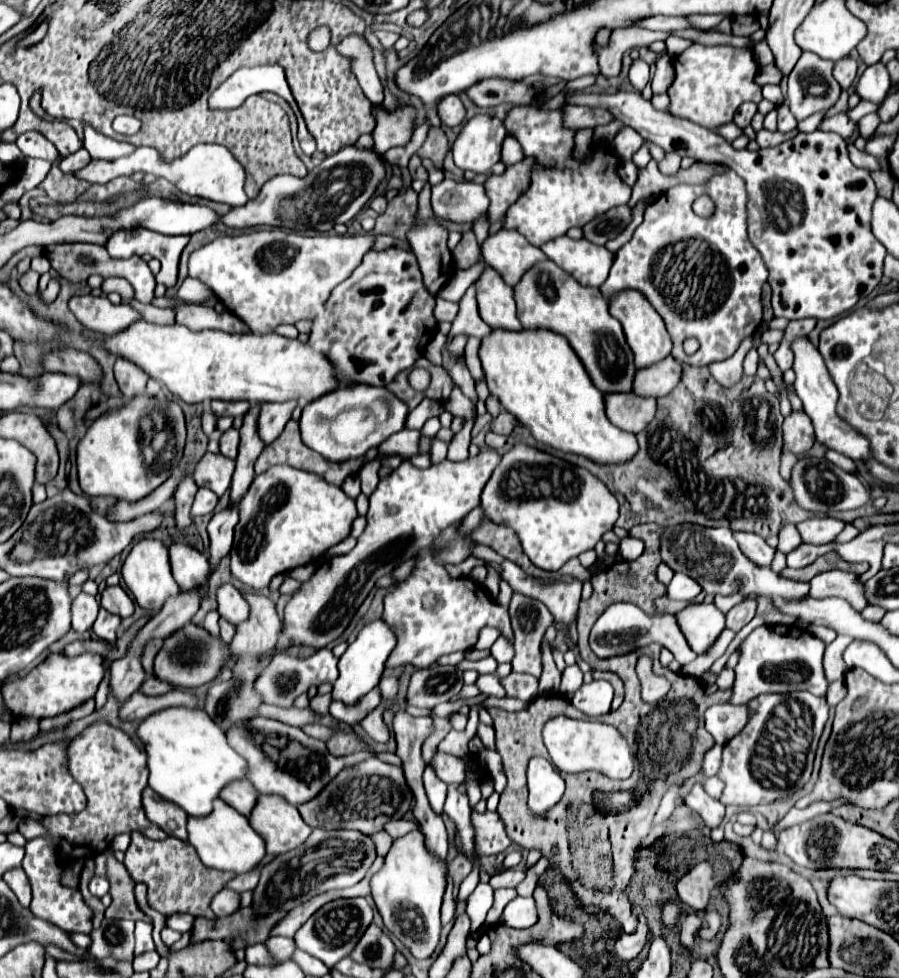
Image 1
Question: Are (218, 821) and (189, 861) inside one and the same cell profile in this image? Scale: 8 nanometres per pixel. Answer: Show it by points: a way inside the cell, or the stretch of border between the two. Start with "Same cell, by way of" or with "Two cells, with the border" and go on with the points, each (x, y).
Two cells, with the border (188, 841), (194, 846), (201, 862), (207, 868), (214, 868), (226, 873), (235, 873), (236, 875)

